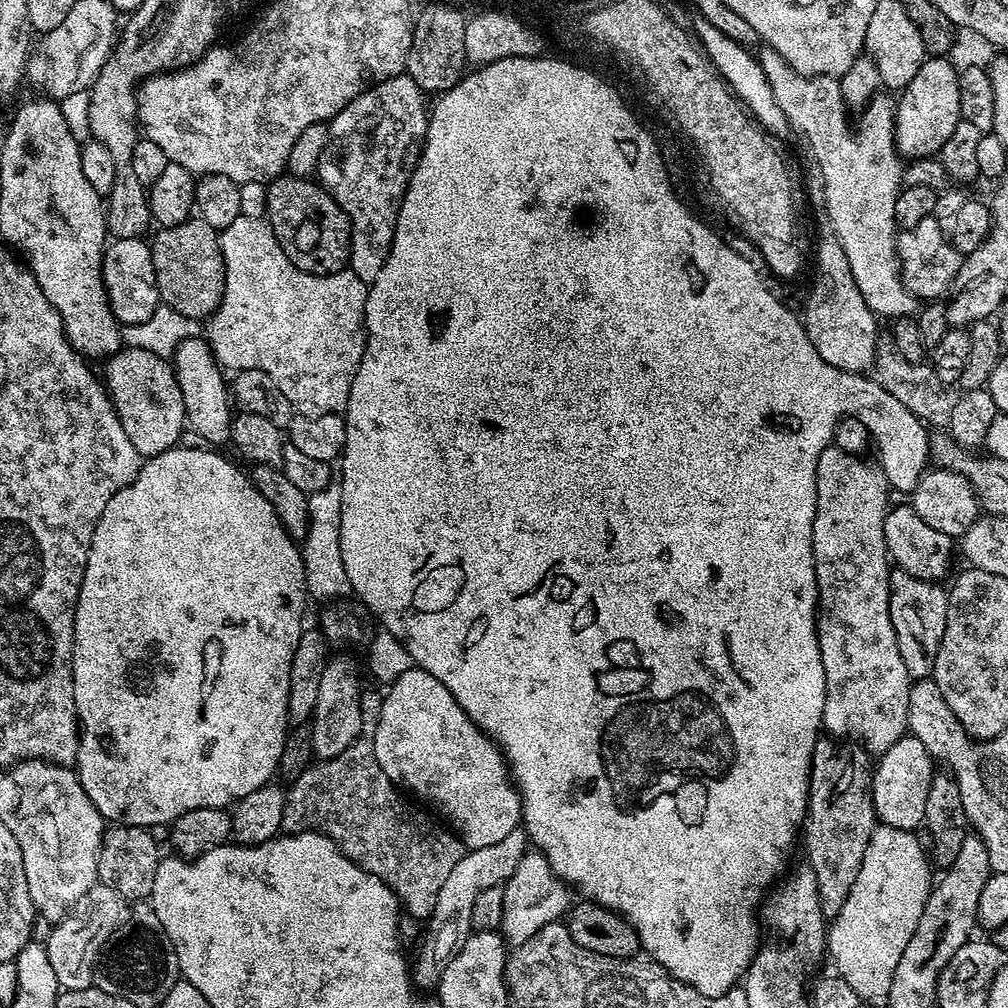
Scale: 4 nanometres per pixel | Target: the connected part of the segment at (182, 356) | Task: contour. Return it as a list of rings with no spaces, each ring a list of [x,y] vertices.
[[[189,336],[179,344],[172,357],[172,365],[175,370],[176,381],[179,384],[179,390],[182,392],[183,408],[185,421],[192,429],[203,439],[203,443],[210,446],[220,446],[216,444],[227,445],[231,441],[232,436],[232,413],[230,414],[230,390],[227,379],[224,380],[224,372],[217,363],[212,349],[209,347],[207,341],[203,338],[196,338],[196,336]]]

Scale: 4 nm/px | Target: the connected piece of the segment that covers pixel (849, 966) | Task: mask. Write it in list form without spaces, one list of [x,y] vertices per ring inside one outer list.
[[[880,824],[870,834],[858,878],[842,902],[838,914],[831,917],[826,941],[826,952],[836,963],[835,971],[850,982],[861,1001],[887,997],[894,969],[902,950],[922,918],[922,906],[932,891],[934,876],[928,873],[929,857],[926,848],[920,845],[915,831],[907,828],[891,828]]]

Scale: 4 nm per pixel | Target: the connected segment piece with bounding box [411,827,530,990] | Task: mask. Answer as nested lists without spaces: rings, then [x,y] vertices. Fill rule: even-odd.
[[[518,827],[510,834],[506,834],[506,838],[492,843],[491,846],[465,851],[458,866],[454,866],[454,871],[442,885],[434,904],[434,910],[426,922],[428,928],[420,944],[416,962],[413,961],[411,969],[413,985],[417,989],[435,989],[439,985],[446,966],[453,961],[458,950],[466,946],[469,936],[474,931],[472,919],[474,918],[474,902],[478,902],[478,894],[482,894],[482,890],[490,890],[490,886],[503,885],[507,882],[514,874],[514,870],[518,870],[518,862],[522,862],[529,848],[528,833],[523,827]]]

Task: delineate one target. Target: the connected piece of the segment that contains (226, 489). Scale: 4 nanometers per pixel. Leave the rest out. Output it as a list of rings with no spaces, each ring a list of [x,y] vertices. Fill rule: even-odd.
[[[177,446],[169,452],[157,456],[149,456],[140,465],[140,472],[132,481],[110,502],[106,502],[106,510],[102,510],[102,518],[98,518],[98,526],[94,530],[94,538],[90,542],[90,554],[86,558],[86,570],[82,578],[80,593],[76,599],[76,613],[74,614],[74,634],[72,635],[72,681],[74,682],[74,706],[76,719],[80,721],[80,753],[76,755],[75,767],[90,802],[104,816],[108,822],[131,822],[136,828],[156,830],[159,824],[171,825],[186,810],[199,808],[228,808],[235,805],[236,801],[246,798],[246,794],[254,794],[263,784],[269,783],[277,775],[282,746],[288,740],[290,721],[288,717],[288,699],[290,698],[291,662],[293,661],[295,647],[301,632],[306,628],[304,623],[304,603],[310,600],[310,595],[304,584],[304,568],[301,549],[297,541],[292,538],[275,513],[274,508],[256,488],[250,476],[240,468],[235,468],[224,456],[219,456],[219,451],[208,446],[200,448],[184,448]]]

